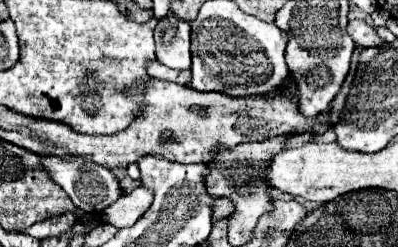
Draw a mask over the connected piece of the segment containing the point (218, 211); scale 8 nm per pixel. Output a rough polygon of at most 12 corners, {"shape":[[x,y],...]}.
{"shape":[[216,198],[212,204],[212,222],[228,218],[232,202]]}

